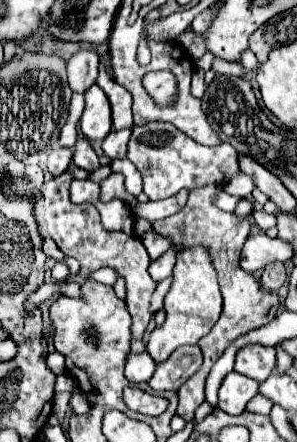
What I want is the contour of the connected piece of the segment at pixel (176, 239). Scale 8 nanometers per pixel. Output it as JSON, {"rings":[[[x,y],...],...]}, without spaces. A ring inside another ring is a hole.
{"rings":[[[206,185],[200,189],[192,189],[188,195],[188,203],[182,211],[178,211],[176,215],[170,215],[162,221],[154,221],[154,225],[152,225],[156,233],[172,239],[174,251],[178,251],[178,243],[200,243],[200,245],[210,247],[210,253],[214,257],[214,267],[218,271],[220,291],[224,297],[224,307],[222,307],[220,319],[216,321],[212,331],[206,337],[202,337],[198,343],[204,353],[204,363],[178,391],[180,403],[178,403],[176,415],[180,415],[186,421],[192,421],[196,407],[202,405],[206,377],[208,377],[212,365],[218,361],[218,357],[230,345],[230,341],[234,341],[238,335],[244,335],[252,329],[258,329],[258,327],[270,323],[280,307],[280,297],[278,295],[274,297],[274,293],[262,289],[256,275],[248,273],[240,267],[240,251],[242,251],[244,241],[250,235],[252,223],[250,223],[250,217],[238,217],[236,213],[226,213],[226,211],[218,209],[214,205],[214,199],[220,191],[222,191],[222,185]],[[274,299],[276,299],[276,313],[274,313]]]}

